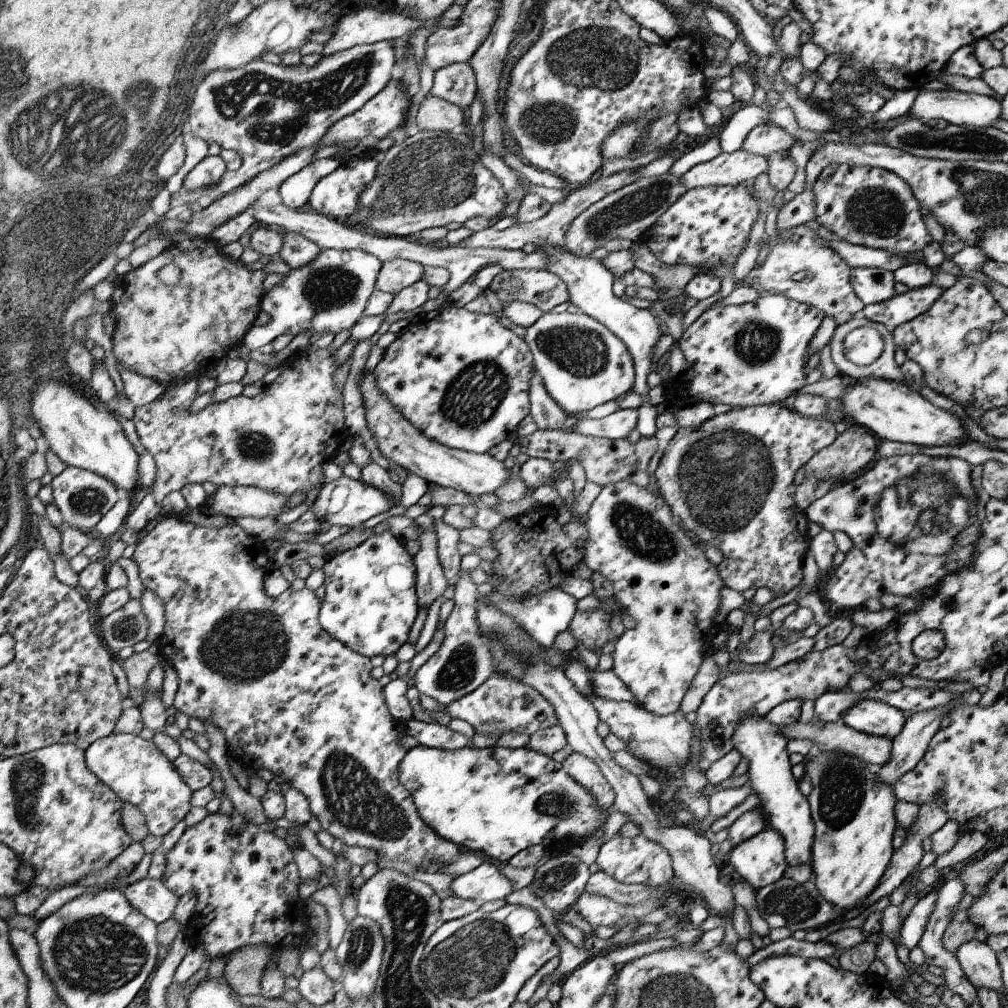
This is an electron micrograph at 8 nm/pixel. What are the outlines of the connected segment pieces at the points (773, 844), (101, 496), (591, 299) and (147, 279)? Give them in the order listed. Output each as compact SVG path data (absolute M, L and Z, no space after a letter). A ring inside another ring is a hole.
M768 827L733 847L729 861L755 891L780 880L788 865L783 838Z
M68 466L49 484L53 492L53 503L59 508L64 525L88 534L94 534L96 524L118 502L118 492L114 482L88 469Z
M536 245L536 251L541 252L547 258L546 270L558 275L565 283L571 304L578 306L581 312L601 322L610 332L613 332L630 351L635 366L634 392L641 398L641 406L638 407L638 420L636 428L642 437L652 437L658 430L656 427L656 406L649 403L647 376L654 370L652 362L652 350L656 342L660 340L662 331L658 327L659 321L652 314L651 309L638 309L632 304L621 300L613 293L613 276L599 260L573 255L564 249L554 247L540 247Z
M194 237L171 244L148 263L123 275L115 275L110 311L115 318L111 350L117 362L162 383L165 388L198 380L209 370L216 369L222 358L241 345L246 333L255 324L264 296L262 281L265 274L236 266L236 262L225 256L214 241ZM171 262L180 268L181 276L176 284L166 285L158 279L158 271Z

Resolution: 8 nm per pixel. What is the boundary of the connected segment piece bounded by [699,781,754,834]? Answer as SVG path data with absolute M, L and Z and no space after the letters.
M747 781L741 787L721 790L712 794L708 798L710 807L710 816L700 822L699 827L702 830L707 830L717 821L717 818L726 816L733 808L742 804L748 795L754 794L750 781Z

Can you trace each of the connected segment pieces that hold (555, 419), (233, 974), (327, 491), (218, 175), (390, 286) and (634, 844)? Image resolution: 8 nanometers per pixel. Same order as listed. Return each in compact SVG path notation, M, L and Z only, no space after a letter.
M535 369L530 379L529 403L531 404L530 416L539 429L562 429L568 417L566 412L546 390L541 374Z
M246 945L235 950L226 959L225 979L234 987L236 994L259 994L262 973L272 955L272 947L267 945Z
M345 474L344 477L326 483L326 486L321 486L321 490L310 509L322 522L322 526L329 529L331 526L357 527L366 522L368 518L382 514L396 504L398 503L379 489L368 486L360 480L355 481L348 478Z
M208 154L186 173L181 188L193 191L217 185L226 171L227 164L220 155Z
M394 259L382 263L375 288L385 293L398 294L403 288L422 278L423 265L408 259Z
M618 834L602 844L596 859L600 870L615 878L621 883L647 884L665 887L673 876L671 856L660 846L660 843L648 840L644 835L636 835L633 838L622 837Z

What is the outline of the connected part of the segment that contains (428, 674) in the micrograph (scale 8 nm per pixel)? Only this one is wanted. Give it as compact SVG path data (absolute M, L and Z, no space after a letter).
M469 571L458 574L460 579L454 589L454 608L444 624L444 640L440 649L421 666L411 684L419 692L431 696L441 705L449 705L455 700L474 692L497 670L493 659L491 640L479 633L475 604L479 597L477 586L469 578Z

